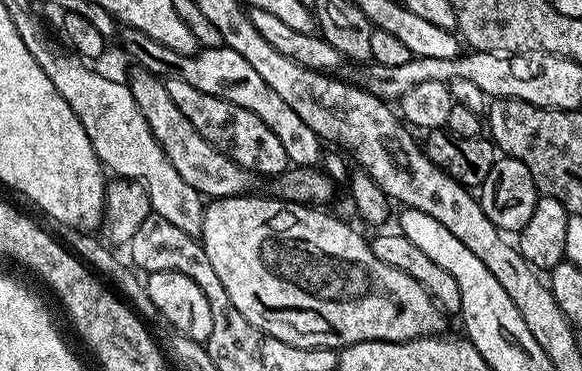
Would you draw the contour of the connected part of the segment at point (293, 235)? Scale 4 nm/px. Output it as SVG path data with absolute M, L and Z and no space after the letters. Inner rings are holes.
M256 193L247 195L231 195L229 199L214 199L205 206L202 217L202 229L198 239L204 244L206 257L210 257L210 265L214 265L214 273L218 273L218 281L226 289L234 309L246 317L260 331L265 331L270 337L278 337L278 341L293 343L295 347L331 347L343 349L361 343L362 341L410 341L411 339L423 339L425 337L440 337L445 334L445 312L441 311L436 300L428 294L428 290L421 283L414 281L400 269L394 269L386 265L386 261L378 261L374 257L372 248L367 238L363 239L352 227L347 227L340 219L327 215L327 210L317 209L312 205L293 203L279 197L272 199L259 199Z

